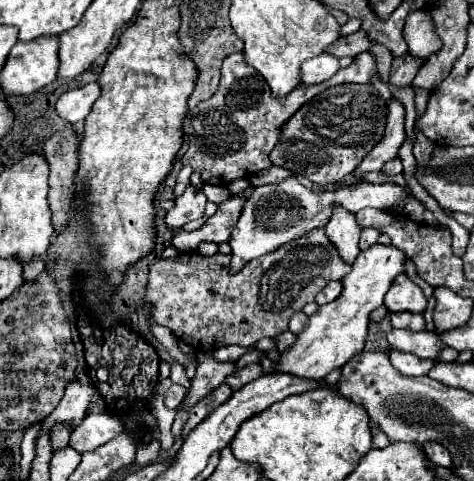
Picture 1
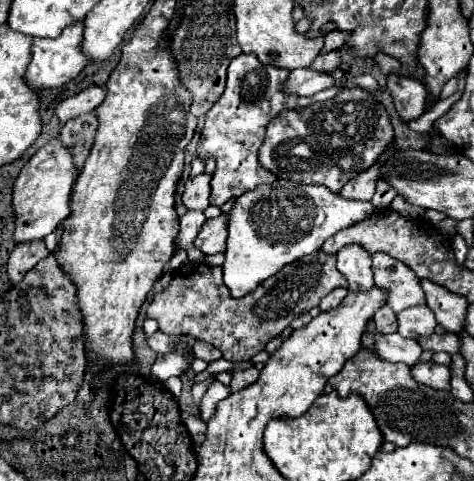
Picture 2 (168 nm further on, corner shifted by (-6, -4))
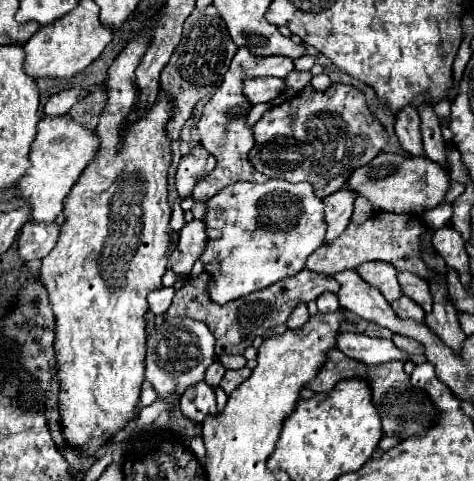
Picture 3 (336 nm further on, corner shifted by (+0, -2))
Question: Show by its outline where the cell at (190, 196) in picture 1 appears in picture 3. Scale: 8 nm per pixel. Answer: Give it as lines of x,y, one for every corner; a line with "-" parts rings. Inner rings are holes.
192,143
188,155
184,155
178,163
176,171
176,189
180,197
190,197
196,181
204,179
216,165
216,159
200,145

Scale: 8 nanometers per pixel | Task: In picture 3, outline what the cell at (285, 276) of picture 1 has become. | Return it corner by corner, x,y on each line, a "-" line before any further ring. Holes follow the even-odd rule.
302,271
296,277
288,277
286,281
278,281
270,287
266,287
264,291
254,291
248,297
240,297
232,303
226,305
216,305
212,301
208,301
208,275
202,273
196,279
186,279
184,287
180,291
176,291
174,295
174,303
170,305
170,309
166,311
164,319
172,319
172,317
192,317
198,321
204,321
212,335
216,337
216,355
242,355
244,349
248,345
252,345
254,337
262,337
266,329
276,327
286,323
290,311
300,305
300,303
310,303
314,299
318,299
322,293
332,291
338,293
338,283
332,277
320,277
312,271

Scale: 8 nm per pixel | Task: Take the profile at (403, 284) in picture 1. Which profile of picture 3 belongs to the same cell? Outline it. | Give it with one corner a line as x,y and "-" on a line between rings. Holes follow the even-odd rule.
370,261
370,263
364,263
364,265
358,265
356,267
356,273
372,287
376,287
384,297
386,301
396,301
396,297
402,295
402,289
400,289
400,283
396,279
398,271
392,269
392,265
384,265
382,261

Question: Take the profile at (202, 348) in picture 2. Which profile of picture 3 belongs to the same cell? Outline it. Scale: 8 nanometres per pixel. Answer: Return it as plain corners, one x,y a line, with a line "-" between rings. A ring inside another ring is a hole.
242,367
242,369
236,369
236,371
226,371
220,387
226,391
226,395
230,395
242,381
246,381
250,377
250,369
248,367

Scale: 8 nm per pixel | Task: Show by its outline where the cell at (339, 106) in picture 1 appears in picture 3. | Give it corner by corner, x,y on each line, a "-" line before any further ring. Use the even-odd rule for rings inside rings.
308,83
284,105
270,107
252,127
252,133
254,147
248,159
256,171
290,183
308,181
320,199
340,191
352,169
372,161
388,141
384,127
368,111
362,91
342,83
330,85
326,91
316,91

